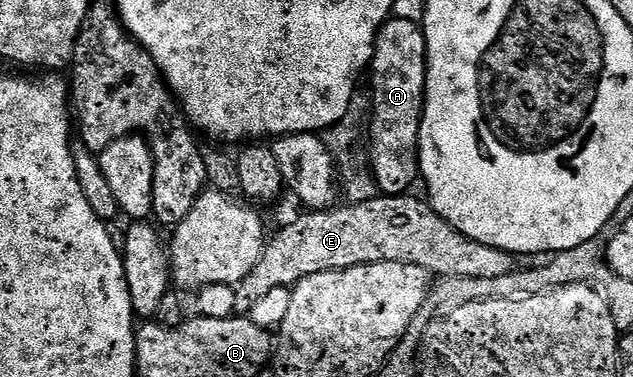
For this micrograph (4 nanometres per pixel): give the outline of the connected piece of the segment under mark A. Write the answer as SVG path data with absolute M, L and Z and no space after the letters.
M394 16L382 25L377 32L377 41L373 44L373 98L372 113L367 120L369 137L367 146L369 149L369 167L373 171L374 181L380 192L386 197L408 194L413 184L418 184L419 170L421 167L421 116L425 114L425 80L427 79L427 43L425 42L425 30L416 21Z

